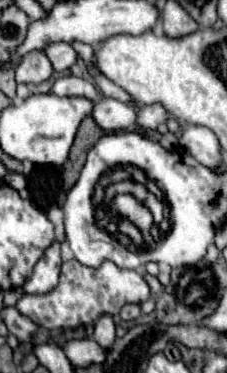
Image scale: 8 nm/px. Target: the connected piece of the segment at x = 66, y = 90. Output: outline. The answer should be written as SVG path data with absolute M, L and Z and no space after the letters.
M75 76L59 78L51 92L55 96L85 96L85 98L91 98L91 100L99 98L97 86L93 82L83 80L83 78L75 78Z

